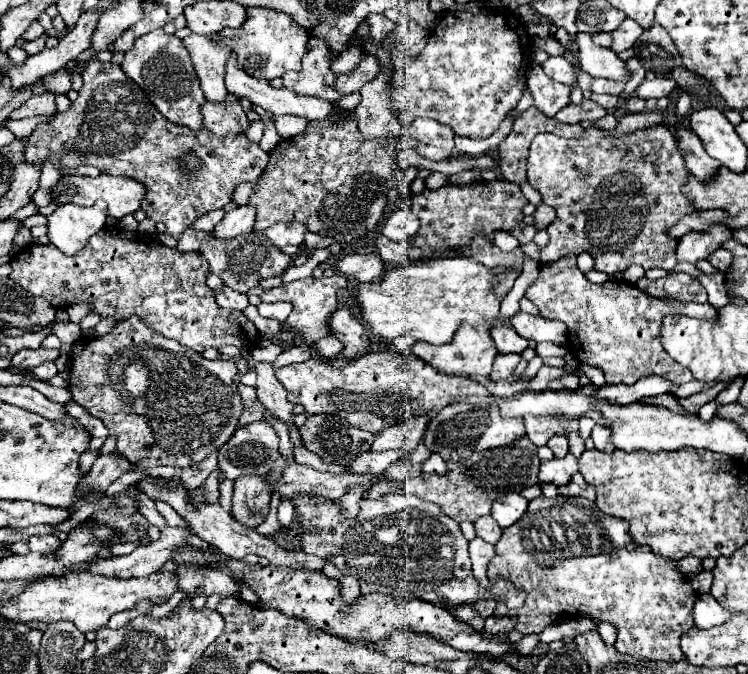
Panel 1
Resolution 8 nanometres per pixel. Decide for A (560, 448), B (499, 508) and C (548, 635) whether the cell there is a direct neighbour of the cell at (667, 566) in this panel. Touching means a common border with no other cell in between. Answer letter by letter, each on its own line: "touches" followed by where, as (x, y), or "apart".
A: apart
B: touches (519, 518)
C: touches (569, 617)

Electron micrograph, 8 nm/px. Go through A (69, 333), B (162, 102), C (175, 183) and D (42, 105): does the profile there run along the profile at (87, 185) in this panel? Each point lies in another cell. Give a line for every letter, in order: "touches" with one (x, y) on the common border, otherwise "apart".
A: apart
B: apart
C: touches (133, 179)
D: apart

